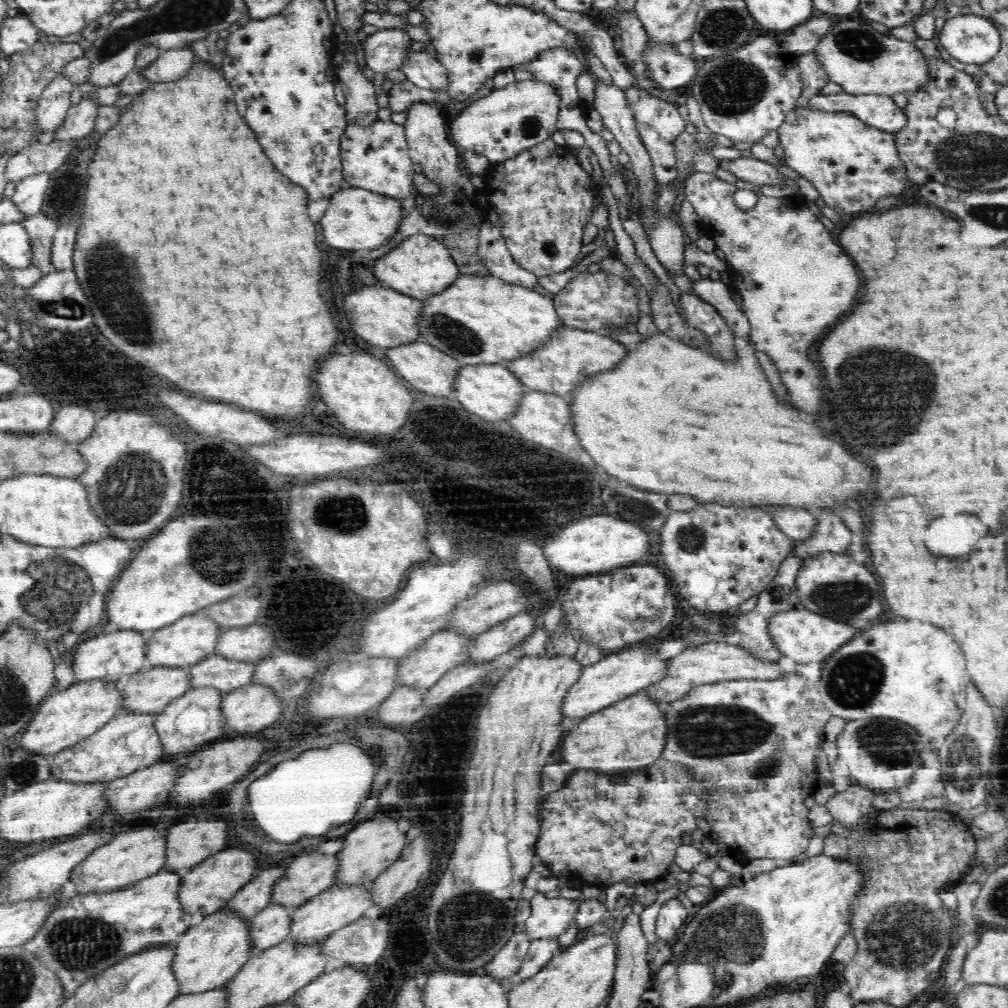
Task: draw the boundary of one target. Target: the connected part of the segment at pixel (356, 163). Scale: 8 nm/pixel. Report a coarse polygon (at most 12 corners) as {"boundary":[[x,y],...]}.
{"boundary":[[347,125],[345,185],[415,206],[405,125]]}

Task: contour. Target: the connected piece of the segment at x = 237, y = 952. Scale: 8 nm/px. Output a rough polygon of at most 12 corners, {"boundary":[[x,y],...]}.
{"boundary":[[224,911],[180,938],[177,997],[224,988],[250,956],[246,923]]}

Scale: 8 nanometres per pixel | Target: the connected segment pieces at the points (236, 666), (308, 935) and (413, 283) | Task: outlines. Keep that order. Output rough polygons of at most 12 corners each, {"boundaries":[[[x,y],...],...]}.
{"boundaries":[[[213,652],[188,669],[189,689],[224,696],[249,684],[253,664]],[[366,887],[332,888],[289,915],[289,940],[308,948],[370,908]],[[411,236],[373,272],[382,285],[421,301],[462,275],[435,237]]]}

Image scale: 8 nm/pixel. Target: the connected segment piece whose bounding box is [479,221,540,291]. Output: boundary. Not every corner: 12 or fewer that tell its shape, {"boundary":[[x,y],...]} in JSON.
{"boundary":[[483,224],[479,251],[491,273],[531,291],[539,276],[516,265],[502,228]]}

